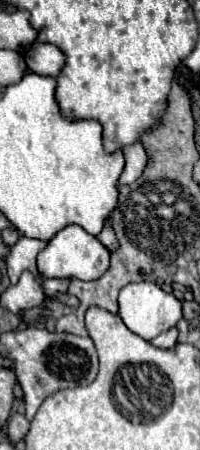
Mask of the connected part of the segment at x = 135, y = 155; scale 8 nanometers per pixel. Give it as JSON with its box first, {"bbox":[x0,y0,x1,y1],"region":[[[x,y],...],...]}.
{"bbox":[118,140,146,188],"region":[[[136,140],[130,146],[124,146],[122,152],[124,152],[124,158],[126,158],[126,166],[124,166],[124,172],[118,180],[118,188],[138,180],[140,174],[144,172],[144,168],[146,168],[146,150],[144,150],[140,140]]]}

